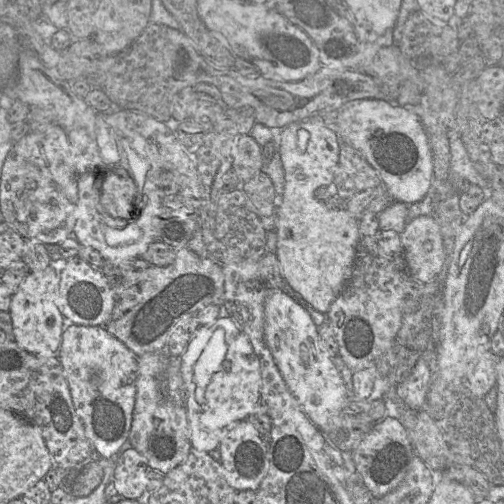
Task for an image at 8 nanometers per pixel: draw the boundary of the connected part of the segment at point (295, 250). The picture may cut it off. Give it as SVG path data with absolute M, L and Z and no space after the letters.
M302 120L299 122L294 122L289 124L284 128L270 128L270 129L281 129L279 131L279 148L280 148L280 157L285 175L285 187L283 194L278 198L277 201L277 213L276 213L276 227L275 232L277 234L277 245L275 254L277 255L280 267L281 274L285 281L290 285L290 287L302 296L302 298L315 310L320 313L326 314L334 301L337 295L343 290L346 285L350 273L352 271L353 262L355 259L356 249L360 238L362 237L359 233L358 220L354 218L347 210L334 210L327 207L324 203L318 201L315 198L314 192L317 188L322 186L329 186L333 184L335 177L336 166L339 160L339 151L340 151L340 137L337 131L330 126L325 125L319 120Z

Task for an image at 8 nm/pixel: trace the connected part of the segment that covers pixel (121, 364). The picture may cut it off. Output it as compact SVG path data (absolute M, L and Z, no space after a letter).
M73 324L62 333L58 358L74 409L96 456L114 457L129 443L137 393L138 357L104 326Z

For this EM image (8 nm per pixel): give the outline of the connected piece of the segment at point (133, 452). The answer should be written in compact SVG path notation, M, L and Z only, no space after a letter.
M132 446L116 459L113 483L123 499L138 499L147 488L146 459Z

